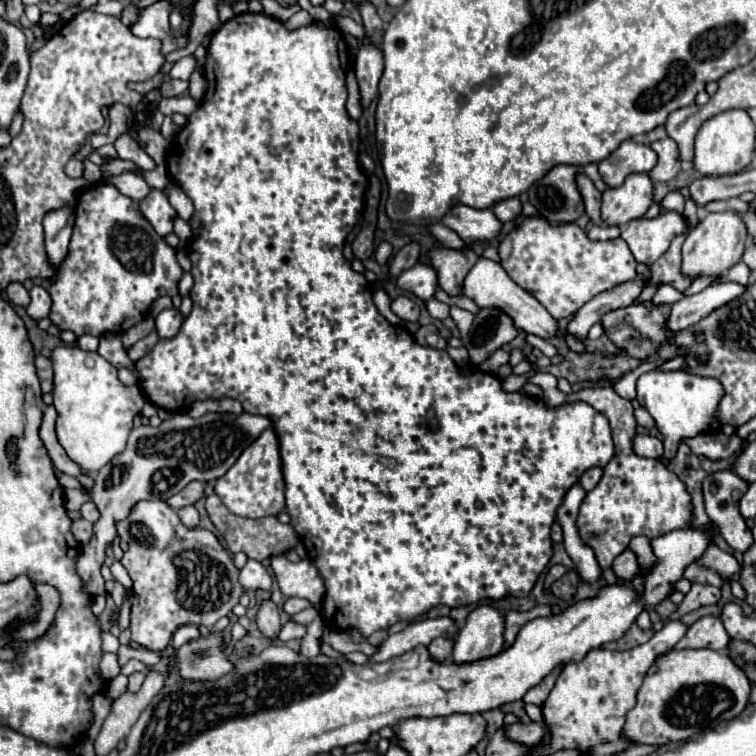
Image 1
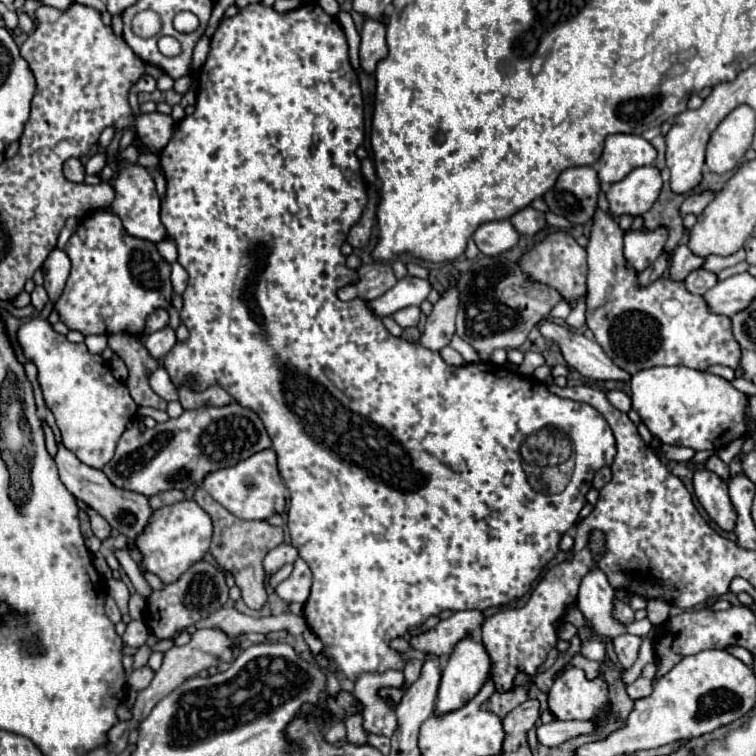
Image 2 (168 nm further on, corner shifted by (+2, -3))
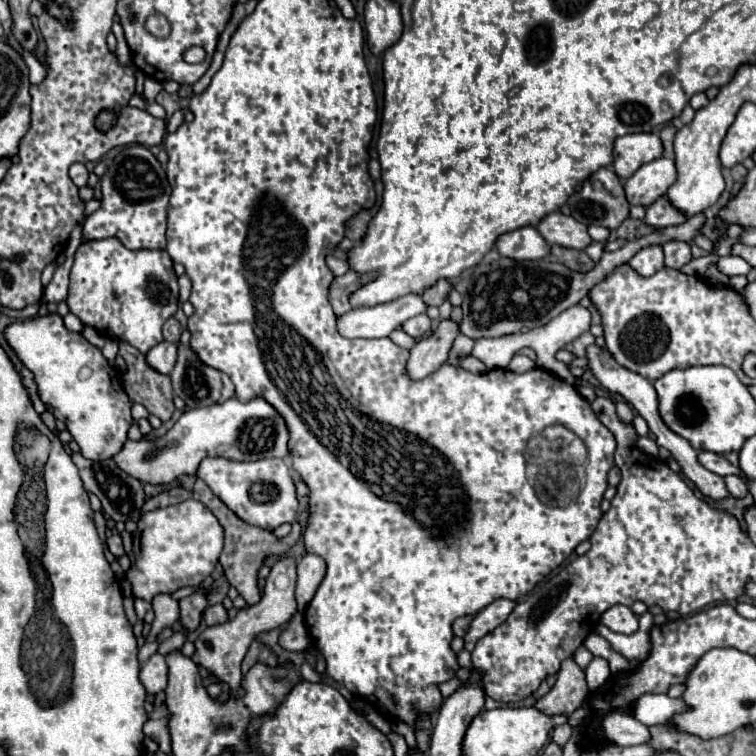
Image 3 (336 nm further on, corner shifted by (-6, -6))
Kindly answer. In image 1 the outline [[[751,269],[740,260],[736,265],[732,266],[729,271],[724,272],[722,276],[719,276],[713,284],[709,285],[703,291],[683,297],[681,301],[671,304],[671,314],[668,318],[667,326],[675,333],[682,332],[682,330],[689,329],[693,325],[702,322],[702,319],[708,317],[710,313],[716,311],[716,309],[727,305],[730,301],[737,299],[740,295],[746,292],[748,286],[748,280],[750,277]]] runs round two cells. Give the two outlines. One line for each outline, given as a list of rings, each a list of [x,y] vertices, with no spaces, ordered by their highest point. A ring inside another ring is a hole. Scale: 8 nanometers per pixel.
[[[740,260],[736,265],[732,266],[729,271],[724,272],[722,276],[719,276],[716,283],[724,283],[725,281],[734,281],[734,283],[741,283],[742,285],[748,286],[748,280],[750,277],[751,269]]]
[[[725,281],[709,285],[703,291],[683,297],[681,301],[671,304],[671,314],[667,326],[675,333],[689,329],[702,322],[716,309],[727,305],[746,292],[747,286],[734,281]]]

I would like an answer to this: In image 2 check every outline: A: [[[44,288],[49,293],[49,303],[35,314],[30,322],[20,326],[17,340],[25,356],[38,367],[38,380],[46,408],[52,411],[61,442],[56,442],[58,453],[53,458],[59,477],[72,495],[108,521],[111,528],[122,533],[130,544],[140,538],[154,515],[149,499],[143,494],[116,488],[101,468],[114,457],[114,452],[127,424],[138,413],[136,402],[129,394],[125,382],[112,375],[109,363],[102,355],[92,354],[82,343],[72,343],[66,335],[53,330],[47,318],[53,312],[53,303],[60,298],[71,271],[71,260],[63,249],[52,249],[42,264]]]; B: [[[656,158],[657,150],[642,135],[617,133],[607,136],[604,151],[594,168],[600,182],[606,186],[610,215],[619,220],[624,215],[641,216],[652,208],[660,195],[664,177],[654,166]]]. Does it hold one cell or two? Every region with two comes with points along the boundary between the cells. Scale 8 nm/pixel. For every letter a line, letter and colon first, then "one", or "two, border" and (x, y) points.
A: two, border (61, 442), (83, 463), (100, 469)
B: two, border (653, 165), (635, 167), (623, 178), (606, 186)

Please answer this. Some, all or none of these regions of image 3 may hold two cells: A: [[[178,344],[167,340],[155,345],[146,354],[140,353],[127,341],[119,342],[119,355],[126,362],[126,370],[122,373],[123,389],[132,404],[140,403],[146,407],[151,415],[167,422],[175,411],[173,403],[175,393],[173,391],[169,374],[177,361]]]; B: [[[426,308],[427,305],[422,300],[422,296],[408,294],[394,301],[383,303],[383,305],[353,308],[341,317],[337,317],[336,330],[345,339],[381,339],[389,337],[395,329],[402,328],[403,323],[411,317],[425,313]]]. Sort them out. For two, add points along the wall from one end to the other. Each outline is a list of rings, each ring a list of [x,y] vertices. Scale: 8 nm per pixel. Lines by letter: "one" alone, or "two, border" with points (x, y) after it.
A: two, border (145, 354), (145, 361), (150, 366), (162, 374), (168, 375)
B: one

